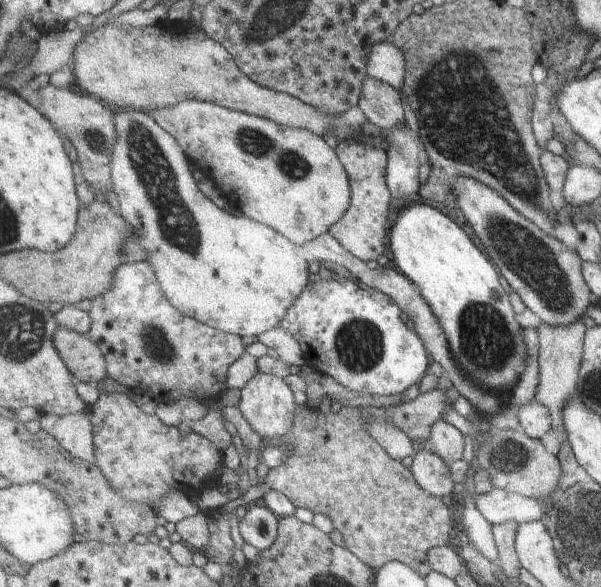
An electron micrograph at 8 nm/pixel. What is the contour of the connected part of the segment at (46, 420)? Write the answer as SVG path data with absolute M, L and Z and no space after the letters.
M34 407L22 408L18 416L22 422L38 420L41 429L56 436L68 452L85 461L96 463L93 424L86 411L58 416L41 412Z

